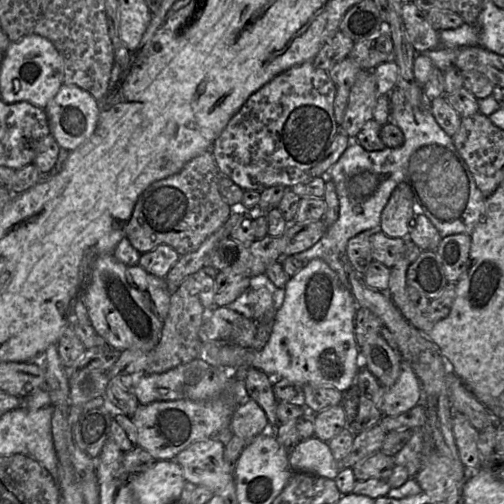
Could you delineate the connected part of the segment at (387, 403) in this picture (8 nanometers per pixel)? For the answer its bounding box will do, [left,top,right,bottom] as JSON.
[382,360,421,416]

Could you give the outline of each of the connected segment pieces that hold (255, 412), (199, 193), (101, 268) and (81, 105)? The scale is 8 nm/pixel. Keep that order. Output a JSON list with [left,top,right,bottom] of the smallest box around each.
[[230,398,269,442],[125,151,232,256],[83,253,171,352],[44,84,100,151]]

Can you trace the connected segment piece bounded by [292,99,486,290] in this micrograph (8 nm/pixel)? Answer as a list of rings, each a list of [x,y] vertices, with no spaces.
[[[405,99],[402,111],[391,110],[390,122],[404,134],[404,142],[399,147],[367,151],[356,138],[349,138],[349,146],[326,173],[336,188],[339,216],[317,243],[293,257],[305,264],[313,259],[323,260],[336,273],[342,285],[350,290],[344,269],[347,243],[361,232],[379,228],[381,213],[392,192],[401,183],[406,183],[411,189],[415,213],[424,214],[442,238],[461,233],[471,236],[484,214],[486,197],[477,187],[452,137],[432,115],[430,103],[428,101],[424,108],[415,108]]]

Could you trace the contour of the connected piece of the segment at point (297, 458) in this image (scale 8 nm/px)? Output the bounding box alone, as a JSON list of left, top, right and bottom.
[289,436,340,479]

